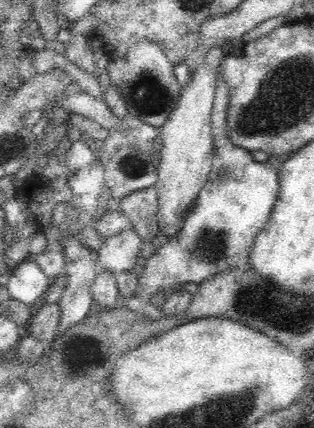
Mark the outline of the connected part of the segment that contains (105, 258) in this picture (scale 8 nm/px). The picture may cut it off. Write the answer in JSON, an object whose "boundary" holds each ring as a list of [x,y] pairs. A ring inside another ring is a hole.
{"boundary":[[[125,228],[115,237],[104,240],[103,246],[97,251],[99,269],[113,273],[131,270],[137,263],[143,239],[133,228]]]}

